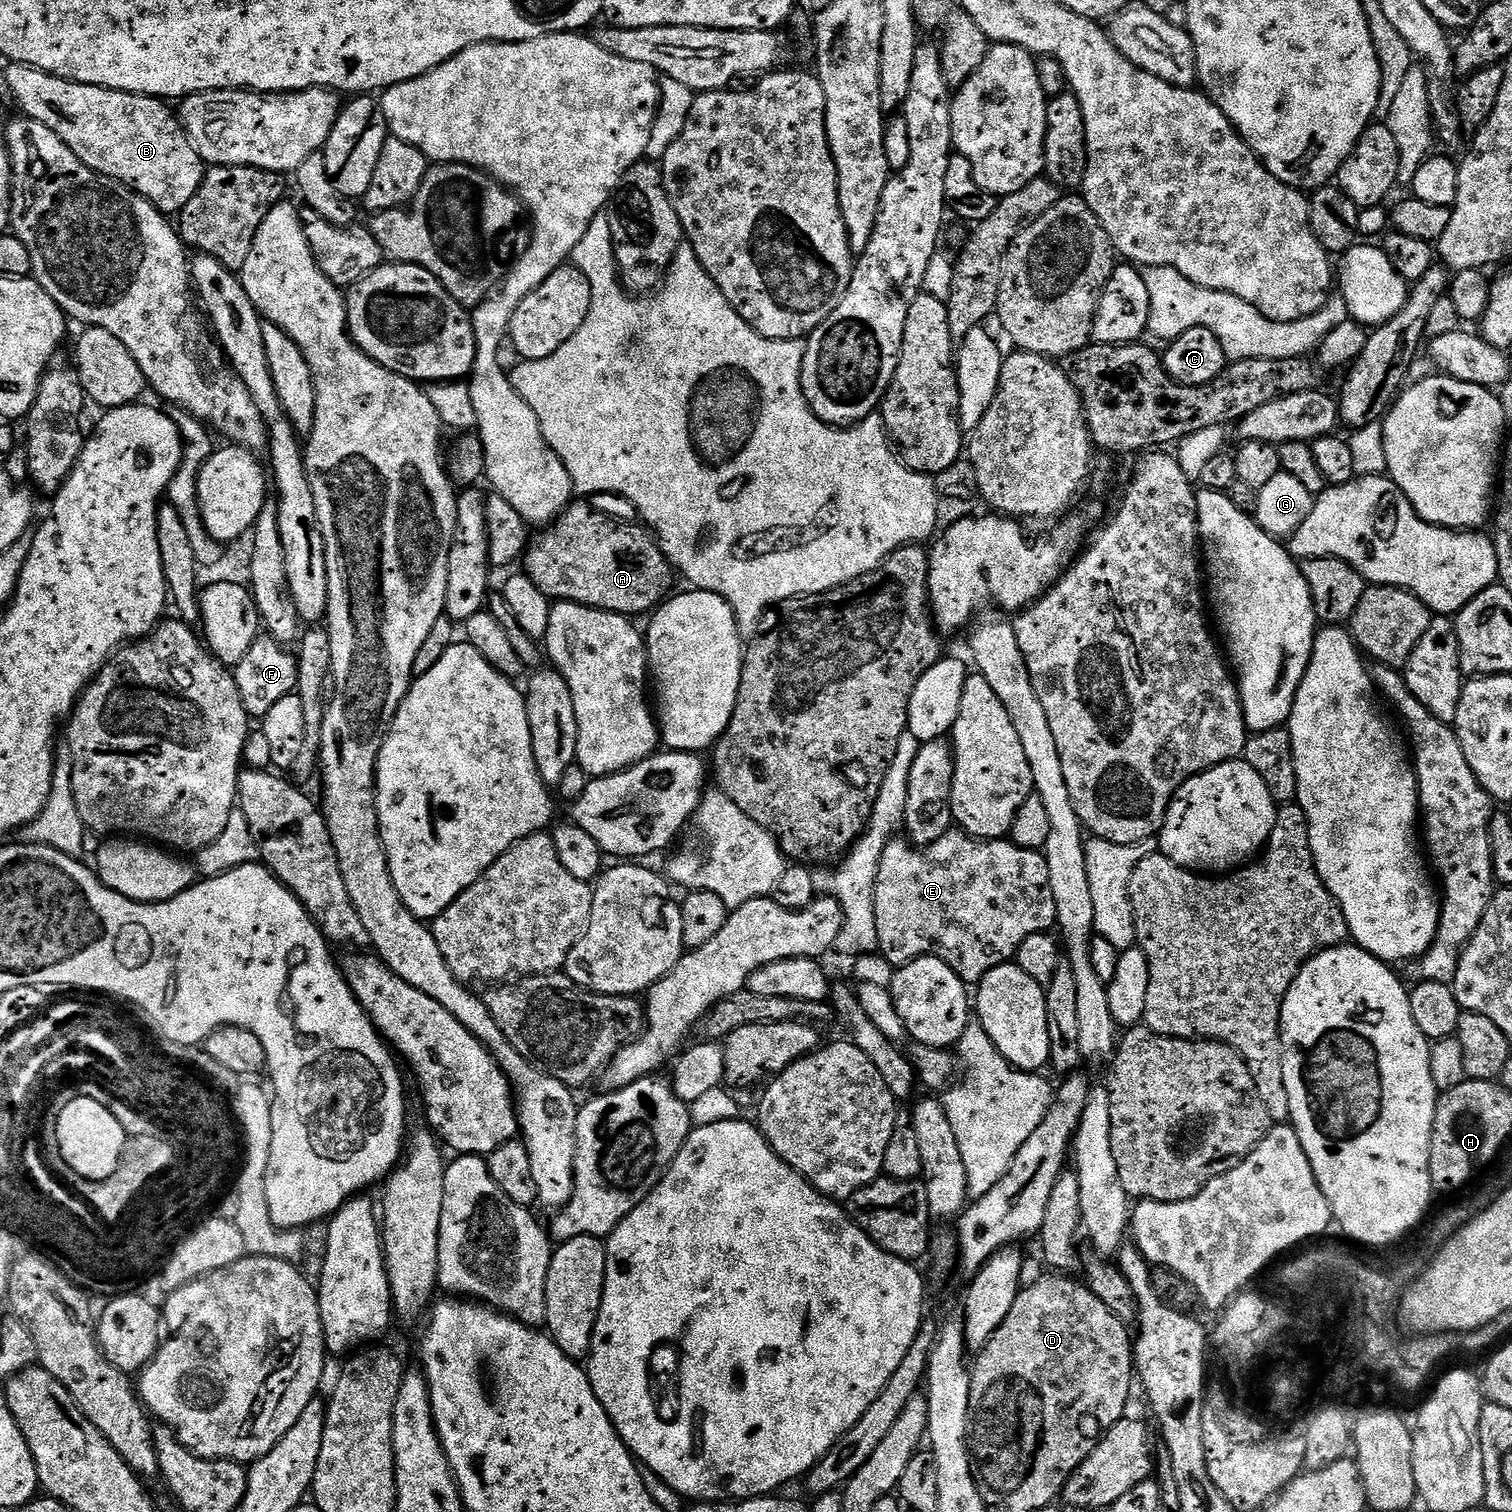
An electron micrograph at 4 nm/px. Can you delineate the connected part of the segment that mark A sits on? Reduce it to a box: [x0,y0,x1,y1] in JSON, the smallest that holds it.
[522,498,674,618]

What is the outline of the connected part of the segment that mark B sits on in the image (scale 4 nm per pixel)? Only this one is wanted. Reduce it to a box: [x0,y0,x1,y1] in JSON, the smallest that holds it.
[6,63,205,214]

